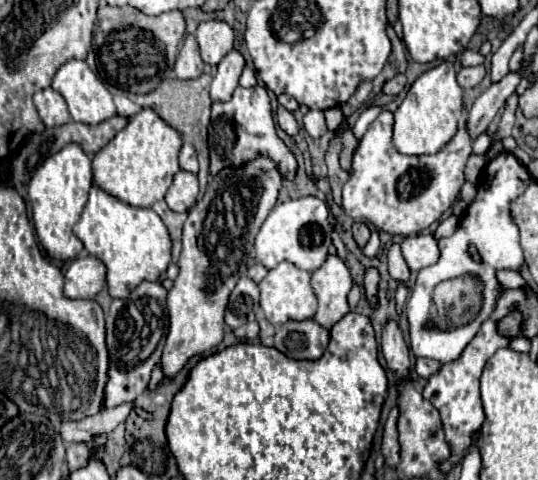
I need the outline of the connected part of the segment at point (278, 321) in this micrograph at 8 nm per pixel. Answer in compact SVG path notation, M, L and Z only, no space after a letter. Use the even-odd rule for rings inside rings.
M280 263L276 269L268 271L268 275L258 283L258 287L260 287L260 307L272 325L282 325L290 319L304 321L310 319L316 311L314 291L310 287L310 273L298 269L292 263Z

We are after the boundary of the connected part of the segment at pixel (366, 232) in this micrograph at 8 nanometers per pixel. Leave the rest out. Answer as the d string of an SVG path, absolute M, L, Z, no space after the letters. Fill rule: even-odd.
M354 223L352 225L352 235L354 235L354 241L360 249L364 249L364 245L368 243L368 237L370 237L370 229L364 225L364 223Z

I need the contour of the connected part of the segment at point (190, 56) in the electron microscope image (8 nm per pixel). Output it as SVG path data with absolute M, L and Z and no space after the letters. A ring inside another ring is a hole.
M186 35L184 45L182 45L182 49L180 49L178 57L176 57L174 71L176 71L178 79L196 79L196 77L202 75L204 63L202 63L198 43L196 43L194 35Z

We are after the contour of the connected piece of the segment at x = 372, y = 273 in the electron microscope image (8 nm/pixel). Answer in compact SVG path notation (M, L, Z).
M374 267L366 269L366 275L364 275L364 289L366 289L366 297L372 305L376 305L376 291L378 291L378 281L380 281L380 275Z

